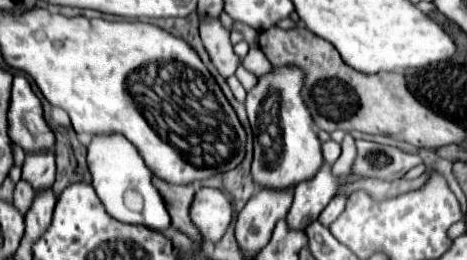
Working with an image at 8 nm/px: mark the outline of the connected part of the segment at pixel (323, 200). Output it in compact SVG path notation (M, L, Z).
M321 168L313 180L297 184L293 190L291 210L285 218L287 224L291 224L291 228L305 230L307 224L317 220L321 210L335 196L339 184L341 184L341 180L335 174L331 174L331 170L327 170L327 168Z

